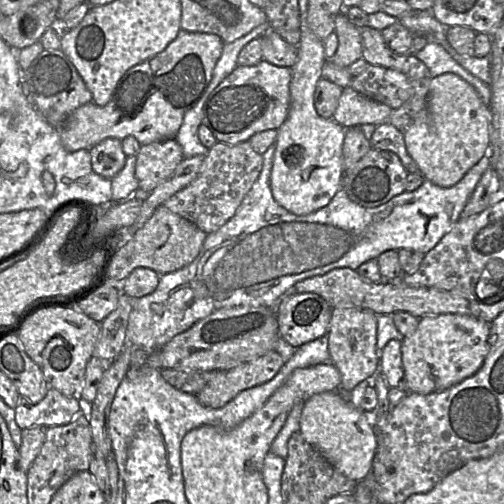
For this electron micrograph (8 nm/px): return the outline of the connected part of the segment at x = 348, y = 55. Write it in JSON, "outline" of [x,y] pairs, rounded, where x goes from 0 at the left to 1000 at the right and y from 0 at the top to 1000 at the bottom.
{"outline":[[[685,22],[665,36],[663,65],[669,69],[671,93],[657,119],[675,135],[688,135],[718,117],[718,89],[712,56],[700,50]]]}

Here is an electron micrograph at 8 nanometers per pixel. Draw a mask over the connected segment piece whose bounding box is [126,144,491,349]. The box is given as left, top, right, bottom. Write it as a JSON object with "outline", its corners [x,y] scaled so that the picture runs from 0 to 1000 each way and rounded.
{"outline":[[[540,286],[532,294],[532,298],[520,306],[522,329],[514,351],[510,353],[494,381],[486,387],[466,425],[431,458],[409,466],[409,474],[403,482],[403,490],[395,506],[365,532],[339,542],[317,546],[313,567],[300,583],[278,591],[262,591],[262,617],[256,625],[254,645],[250,651],[250,685],[276,692],[310,692],[333,681],[349,665],[373,655],[395,635],[415,627],[431,615],[444,611],[472,607],[524,607],[546,615],[546,597],[552,593],[552,589],[558,587],[565,577],[583,571],[589,560],[621,548],[647,544],[649,540],[669,532],[696,532],[700,536],[708,536],[710,530],[720,522],[736,514],[748,514],[754,504],[770,496],[790,498],[794,494],[813,494],[845,504],[853,496],[857,496],[887,462],[893,460],[903,442],[915,433],[915,423],[921,417],[921,411],[925,409],[935,387],[938,385],[942,371],[952,359],[956,347],[970,331],[974,331],[970,310],[964,308],[954,313],[952,319],[942,329],[938,329],[901,369],[879,373],[859,365],[849,357],[843,357],[839,365],[823,379],[802,379],[798,385],[780,391],[770,401],[740,413],[718,411],[702,403],[692,395],[681,375],[673,375],[649,409],[611,427],[591,429],[575,423],[565,413],[556,409],[540,389],[536,371],[536,347],[546,296],[548,288]]]}

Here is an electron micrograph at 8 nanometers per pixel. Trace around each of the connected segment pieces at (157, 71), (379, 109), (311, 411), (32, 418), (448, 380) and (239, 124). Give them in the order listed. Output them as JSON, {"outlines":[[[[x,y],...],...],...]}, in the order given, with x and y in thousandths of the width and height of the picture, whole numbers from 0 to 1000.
{"outlines":[[[[357,60],[349,77],[321,103],[260,133],[244,147],[208,210],[177,202],[151,214],[117,258],[125,292],[135,302],[147,302],[179,298],[212,274],[244,278],[252,270],[264,270],[280,290],[347,274],[367,224],[403,192],[442,91],[444,83],[431,69]]],[[[690,173],[679,179],[661,236],[683,254],[768,244],[778,216]]],[[[669,774],[625,782],[603,796],[593,857],[692,950],[712,956],[734,937],[750,885],[748,853],[736,823],[702,808]]],[[[97,770],[75,800],[40,788],[28,813],[32,839],[42,853],[129,843],[161,821],[153,790],[133,788],[105,770]]],[[[847,625],[831,633],[827,653],[796,679],[802,758],[813,778],[853,782],[889,772],[942,742],[970,700],[972,643],[931,625]]],[[[524,119],[506,131],[472,131],[413,190],[401,248],[413,252],[433,282],[490,282],[502,268],[550,258],[567,238],[575,214],[575,135],[552,133]]]]}

